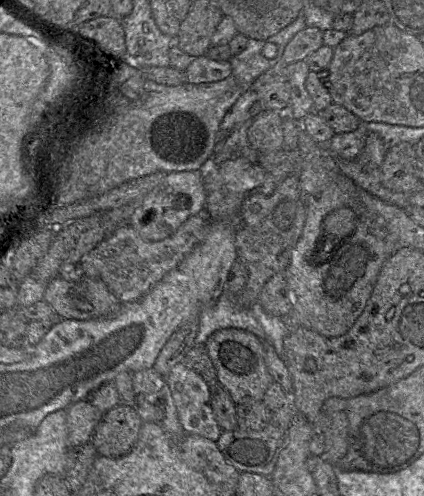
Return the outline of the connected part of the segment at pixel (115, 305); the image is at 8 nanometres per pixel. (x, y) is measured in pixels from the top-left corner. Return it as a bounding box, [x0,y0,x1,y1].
[43,276,122,319]

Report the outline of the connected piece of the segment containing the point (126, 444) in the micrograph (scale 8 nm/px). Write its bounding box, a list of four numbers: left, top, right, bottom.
[90,403,143,457]

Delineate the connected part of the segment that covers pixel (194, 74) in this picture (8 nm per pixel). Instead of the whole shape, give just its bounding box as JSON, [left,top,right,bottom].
[184,55,232,84]

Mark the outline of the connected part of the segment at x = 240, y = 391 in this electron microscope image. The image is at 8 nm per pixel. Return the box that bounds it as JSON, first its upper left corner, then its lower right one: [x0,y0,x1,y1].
[205,328,274,405]

